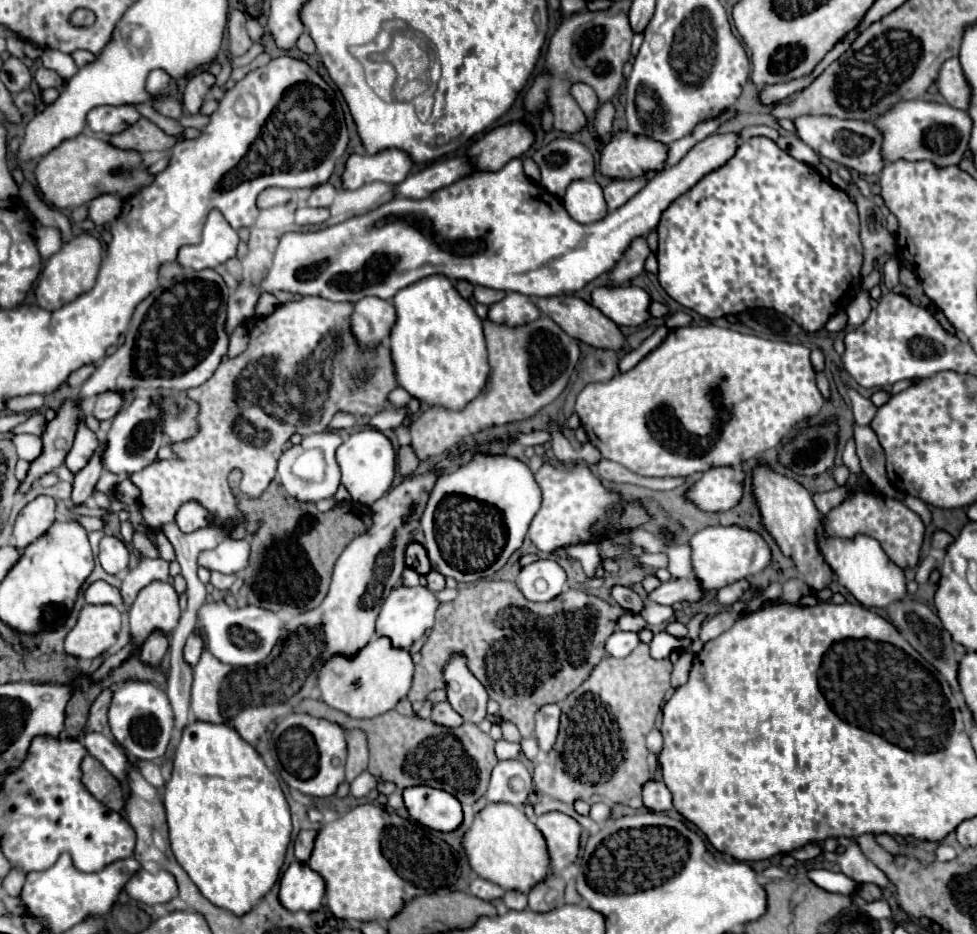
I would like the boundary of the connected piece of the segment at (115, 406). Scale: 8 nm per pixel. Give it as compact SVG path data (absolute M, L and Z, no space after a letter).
M105 392L105 394L99 394L97 400L95 400L95 418L97 420L109 420L113 418L119 410L121 410L121 394L117 392Z

